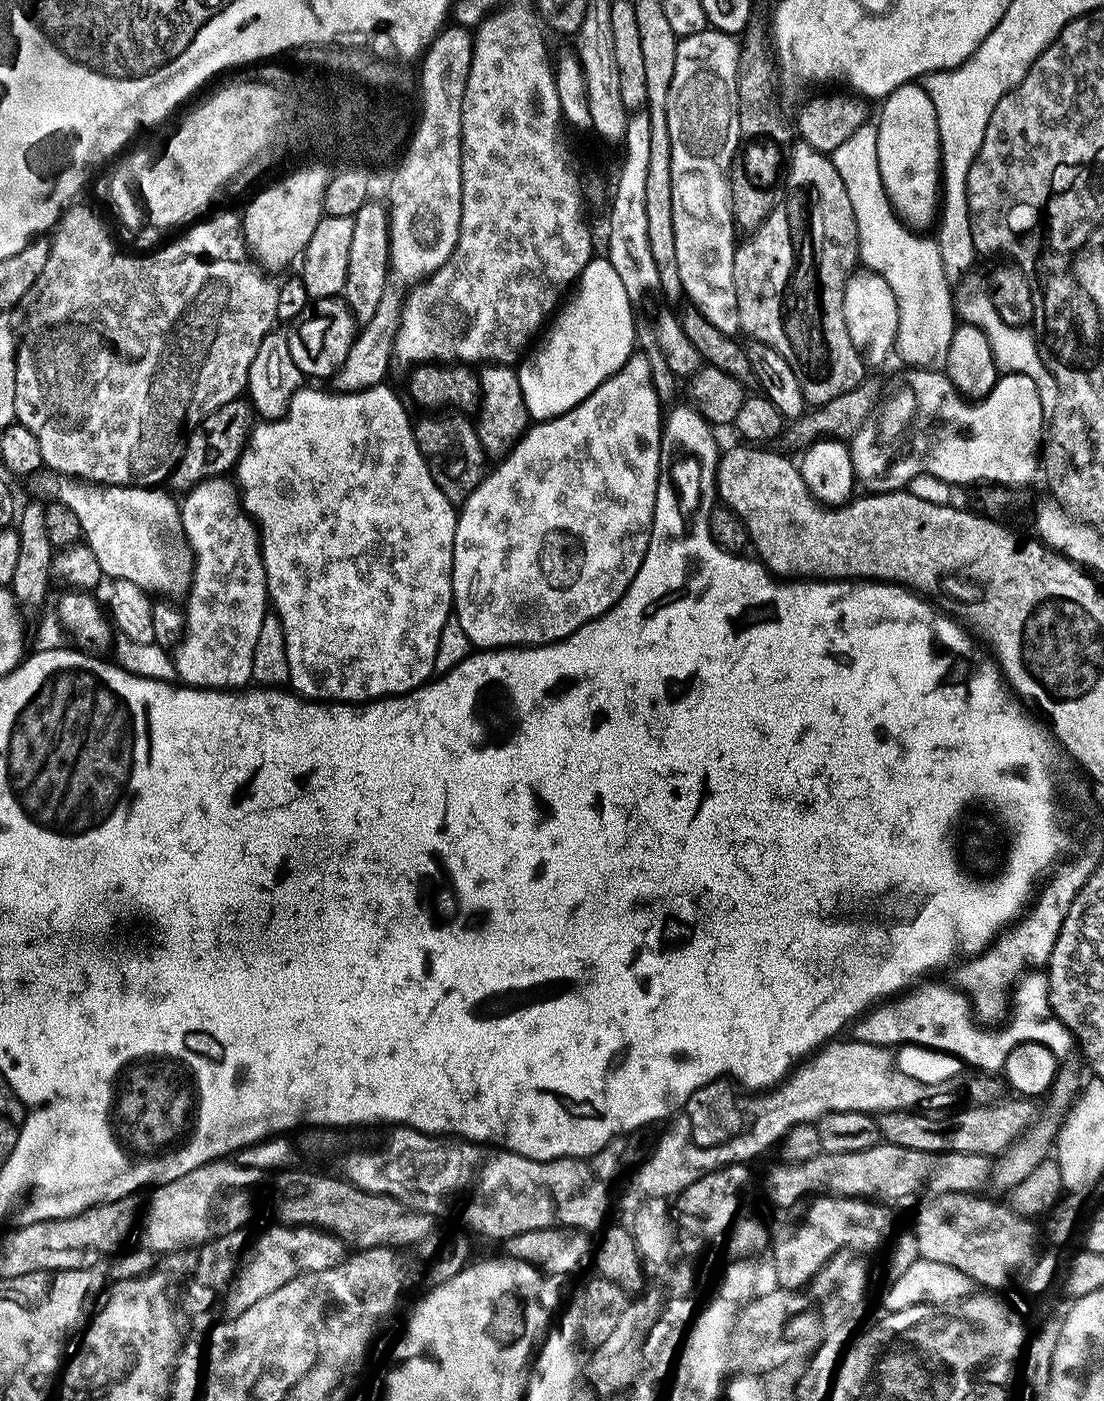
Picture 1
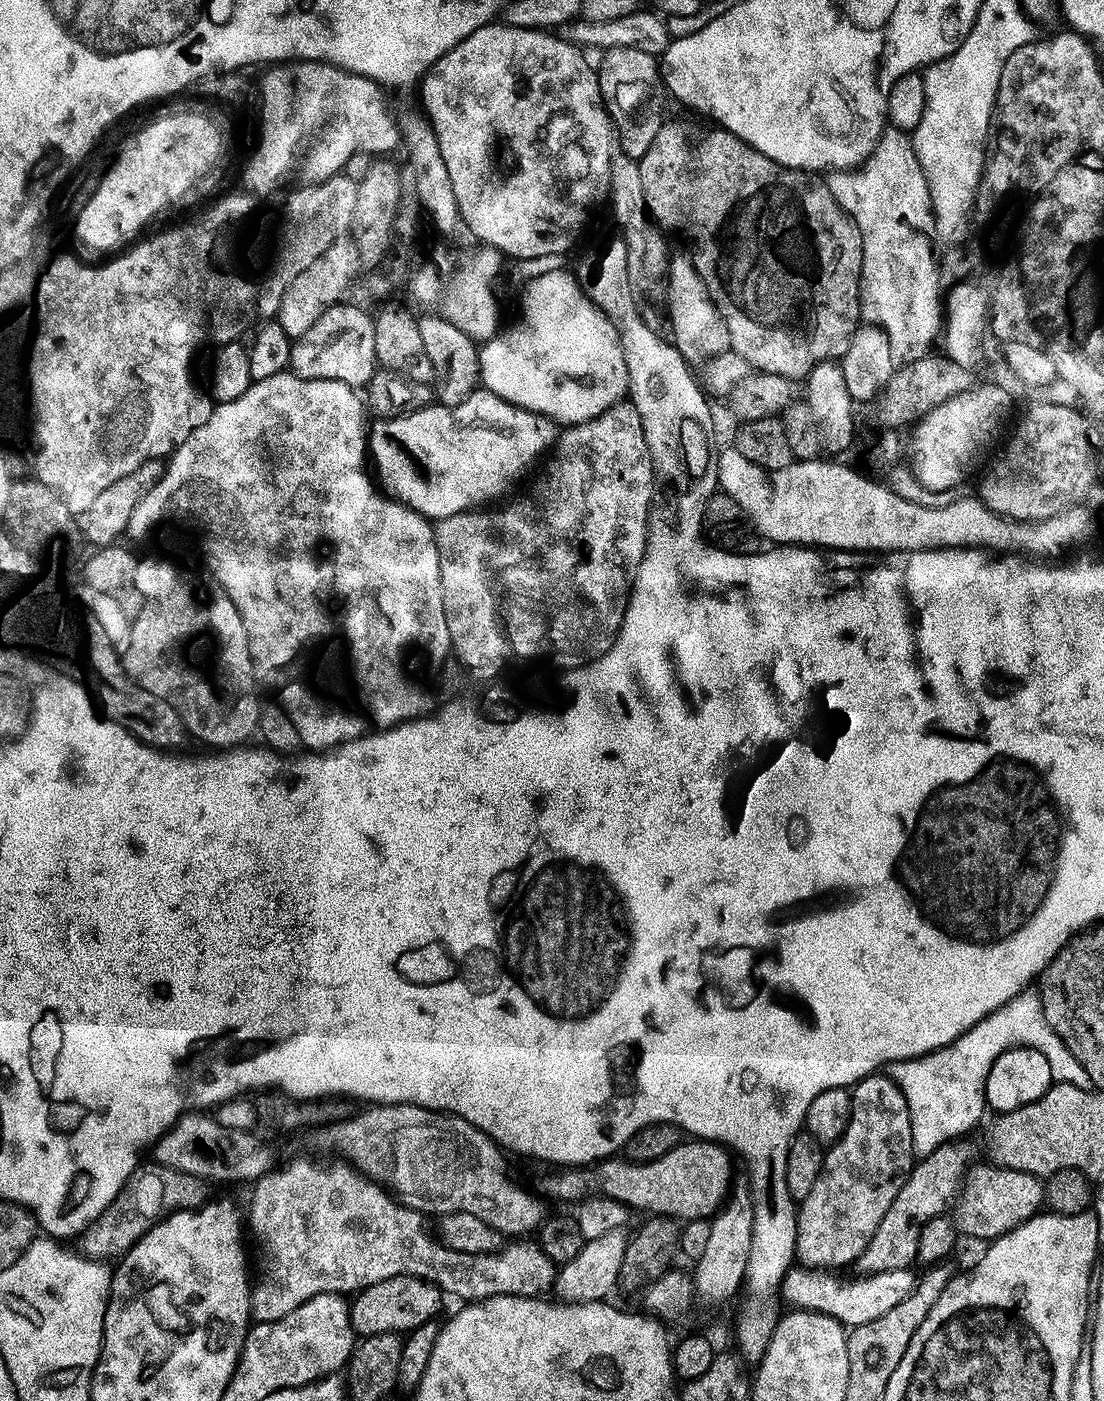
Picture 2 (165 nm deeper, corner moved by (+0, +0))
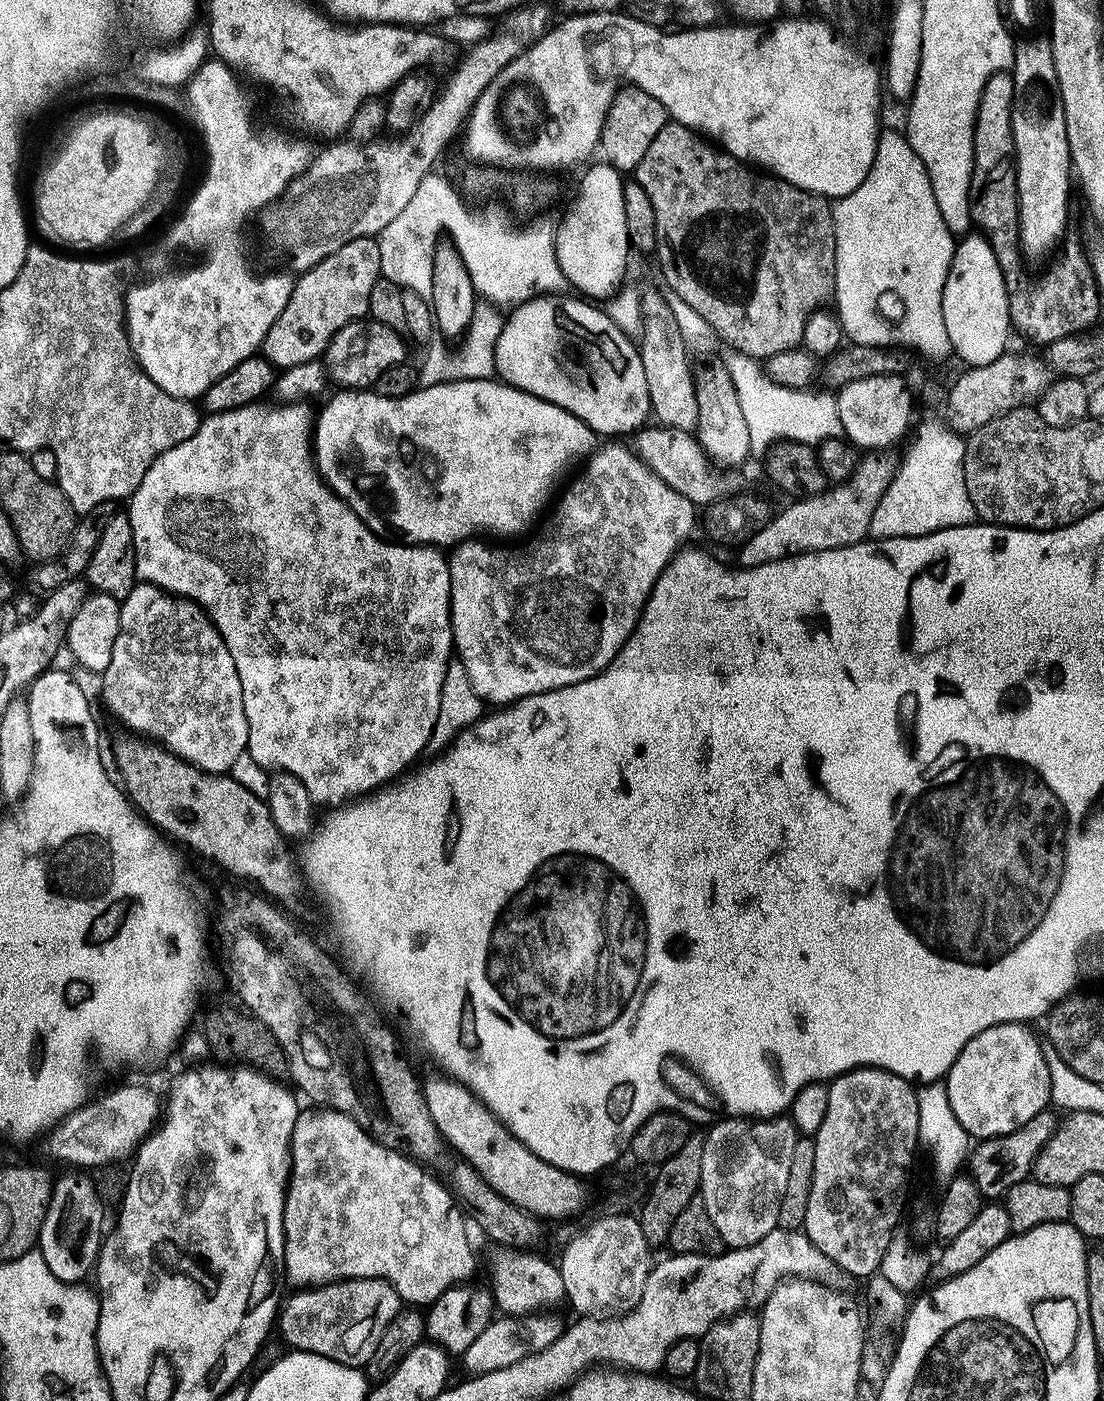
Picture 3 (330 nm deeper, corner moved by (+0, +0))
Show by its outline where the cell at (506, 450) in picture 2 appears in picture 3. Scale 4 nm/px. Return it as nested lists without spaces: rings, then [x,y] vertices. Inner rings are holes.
[[[496,378],[446,381],[444,384],[430,386],[428,389],[417,387],[398,398],[384,397],[375,390],[340,390],[337,393],[337,396],[330,397],[328,405],[314,416],[314,431],[311,433],[310,443],[316,462],[316,471],[328,483],[332,493],[346,501],[350,510],[354,510],[354,514],[362,518],[362,522],[371,532],[405,544],[423,544],[444,550],[449,546],[462,543],[463,540],[471,540],[484,534],[480,532],[493,532],[496,536],[516,536],[519,532],[526,531],[532,523],[535,525],[541,519],[540,511],[544,507],[545,509],[549,507],[557,491],[556,483],[563,478],[564,471],[575,460],[580,462],[591,456],[598,447],[597,433],[593,432],[590,426],[586,426],[586,422],[582,422],[565,408],[551,404],[549,400],[518,390],[511,384],[505,384]]]

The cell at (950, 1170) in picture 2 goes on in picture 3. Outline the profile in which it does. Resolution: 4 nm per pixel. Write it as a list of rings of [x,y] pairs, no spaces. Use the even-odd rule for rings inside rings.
[[[1045,1110],[1034,1114],[1030,1122],[1023,1124],[1018,1130],[1014,1130],[1005,1136],[995,1136],[989,1140],[980,1140],[971,1149],[970,1164],[972,1169],[970,1175],[972,1181],[978,1186],[981,1197],[1000,1198],[1009,1192],[1018,1182],[1029,1179],[1032,1167],[1046,1142],[1056,1133],[1058,1116],[1055,1111]]]

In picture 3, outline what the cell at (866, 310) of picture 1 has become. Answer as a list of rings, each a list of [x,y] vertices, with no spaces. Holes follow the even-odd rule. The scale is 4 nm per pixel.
[[[874,376],[850,382],[839,389],[836,409],[843,435],[857,449],[884,446],[887,440],[903,434],[912,416],[912,396],[900,376]]]

